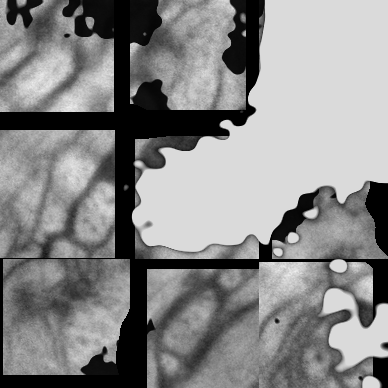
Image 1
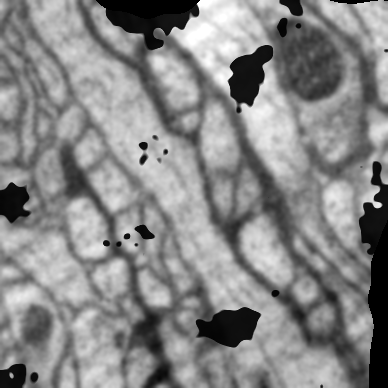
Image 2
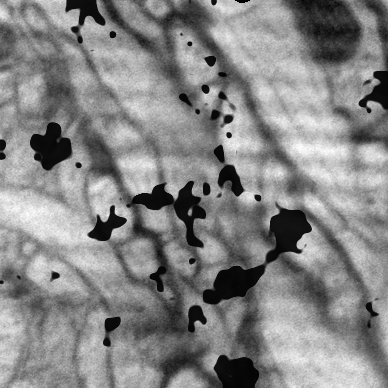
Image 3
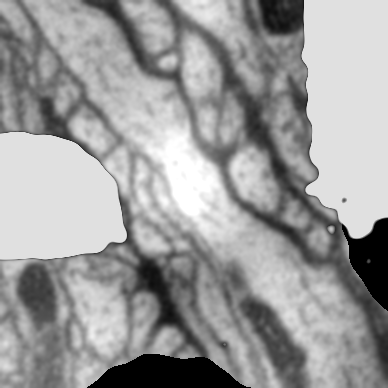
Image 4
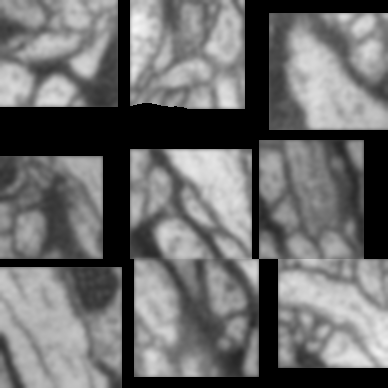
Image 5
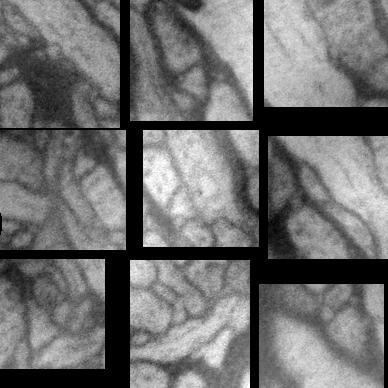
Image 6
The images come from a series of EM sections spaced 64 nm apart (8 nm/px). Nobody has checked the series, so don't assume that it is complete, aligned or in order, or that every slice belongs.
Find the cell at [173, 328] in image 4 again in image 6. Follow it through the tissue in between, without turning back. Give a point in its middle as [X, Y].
[187, 385]

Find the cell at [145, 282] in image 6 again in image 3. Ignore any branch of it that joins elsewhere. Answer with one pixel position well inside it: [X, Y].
[142, 258]

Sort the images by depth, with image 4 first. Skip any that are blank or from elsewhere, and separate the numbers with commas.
4, 2, 1, 3, 5, 6

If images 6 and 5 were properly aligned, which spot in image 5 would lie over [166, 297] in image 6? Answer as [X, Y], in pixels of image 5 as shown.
[43, 3]

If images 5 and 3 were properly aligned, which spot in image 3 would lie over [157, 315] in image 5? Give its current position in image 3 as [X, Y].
[129, 89]

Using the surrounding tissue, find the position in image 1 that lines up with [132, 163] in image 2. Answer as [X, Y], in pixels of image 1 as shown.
[59, 141]

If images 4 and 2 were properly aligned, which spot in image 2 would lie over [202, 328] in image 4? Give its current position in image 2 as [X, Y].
[199, 386]

